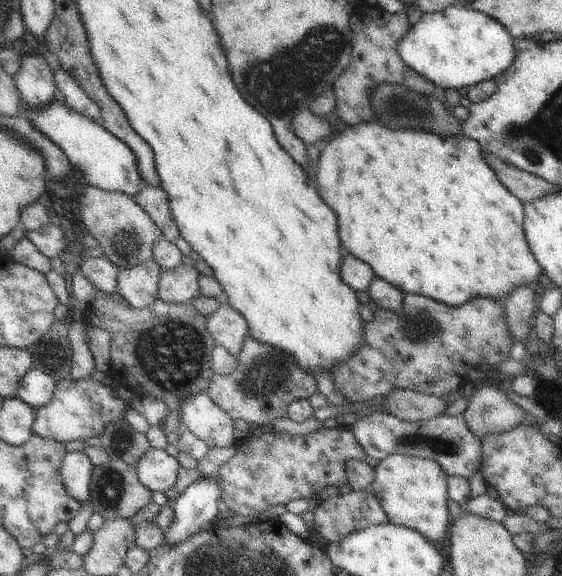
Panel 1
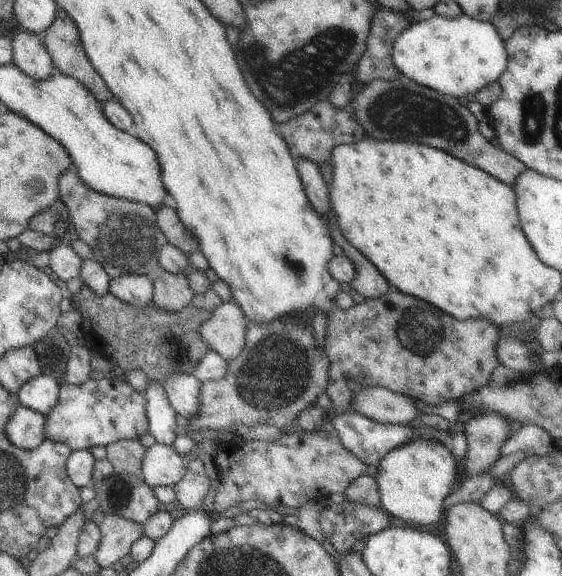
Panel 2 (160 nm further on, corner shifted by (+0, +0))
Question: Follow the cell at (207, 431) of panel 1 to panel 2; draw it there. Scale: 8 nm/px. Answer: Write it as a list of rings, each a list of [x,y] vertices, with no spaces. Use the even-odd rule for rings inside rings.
[[[171,374],[163,385],[176,413],[189,420],[200,414],[201,382],[194,375]]]

